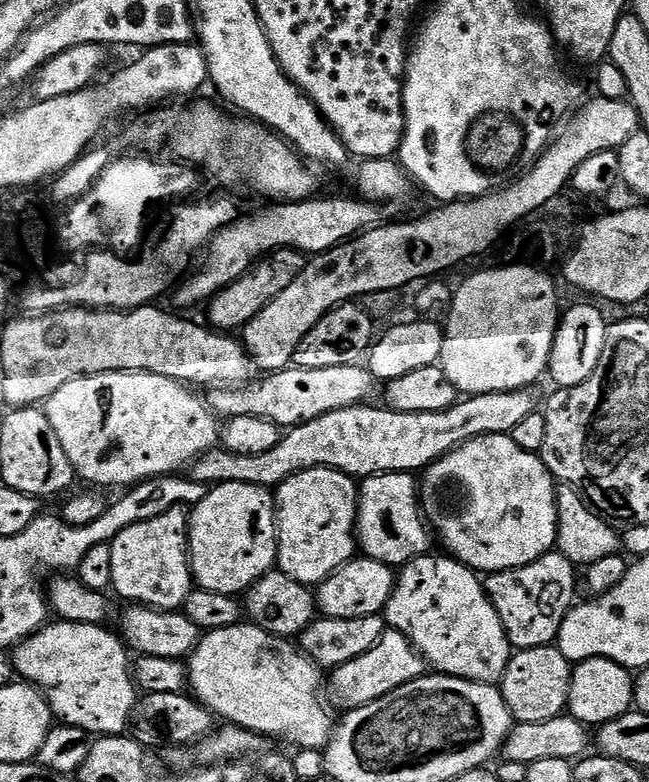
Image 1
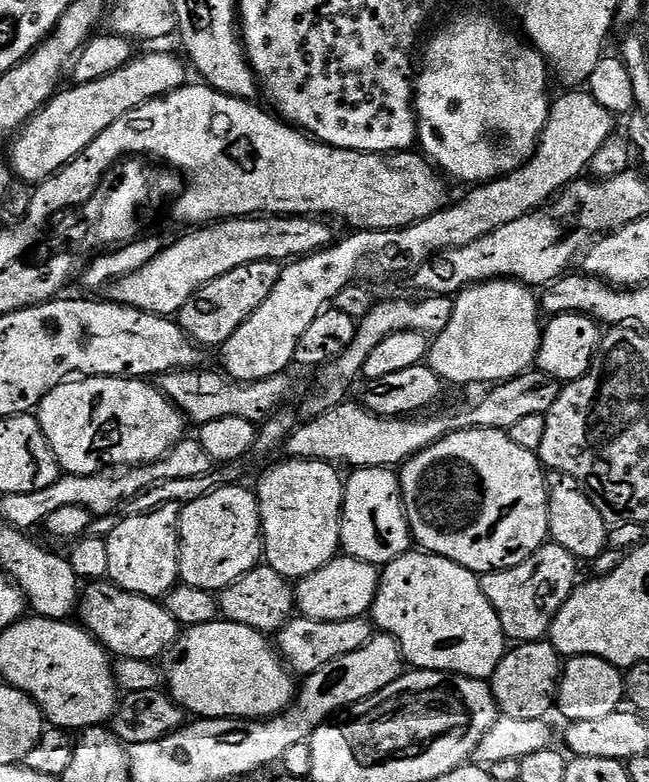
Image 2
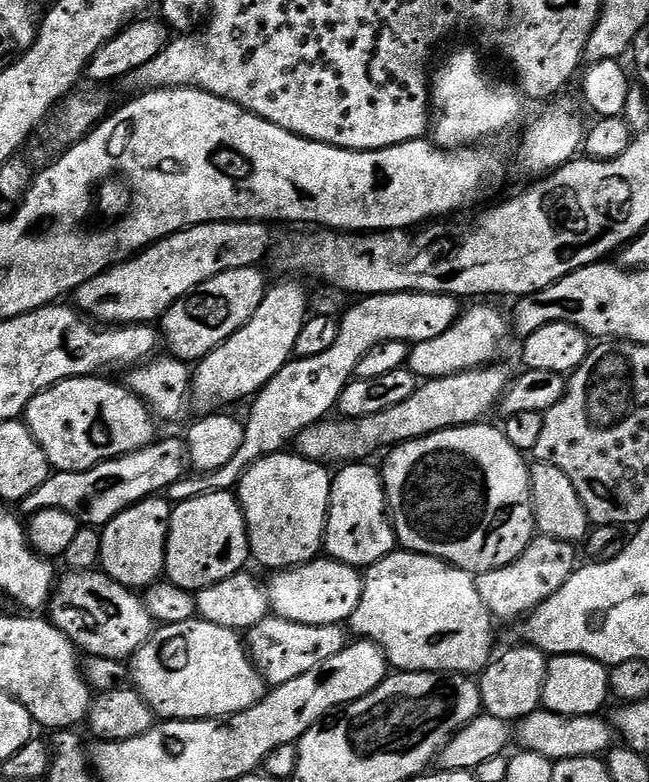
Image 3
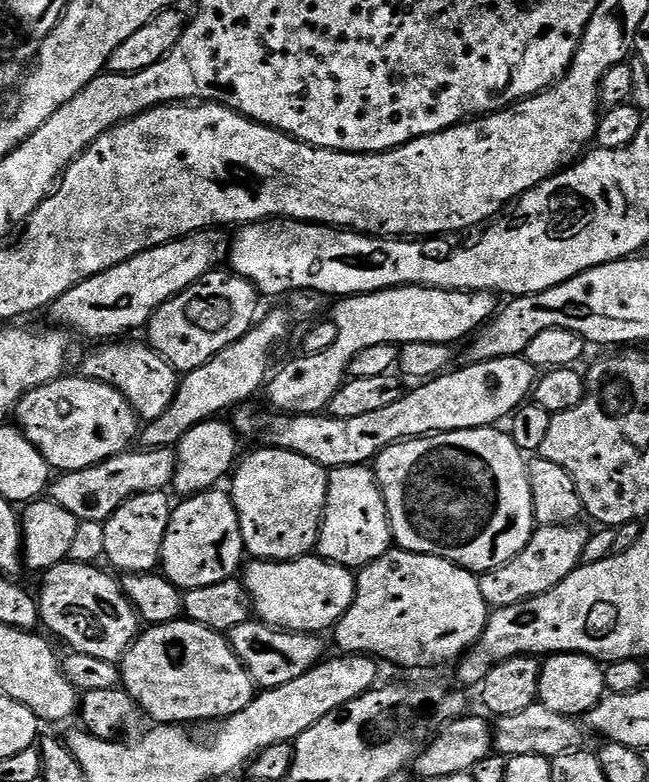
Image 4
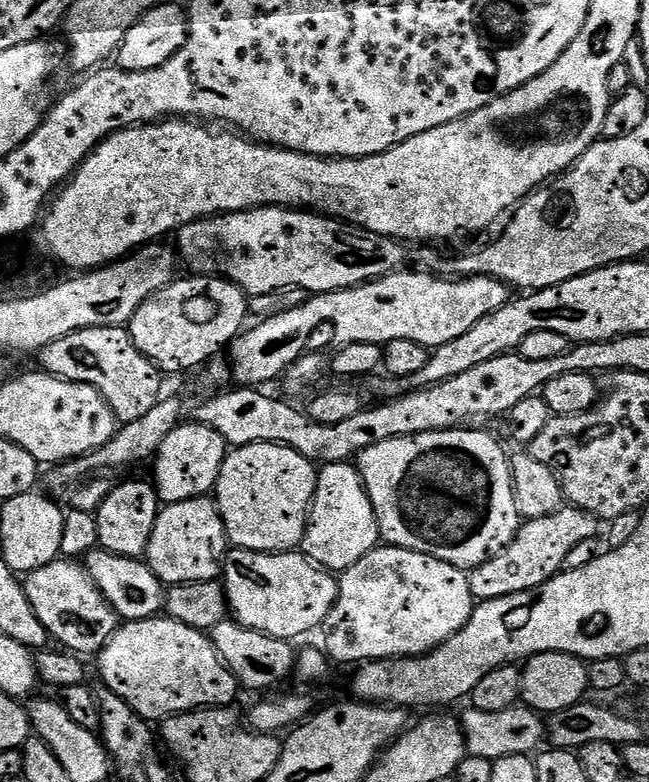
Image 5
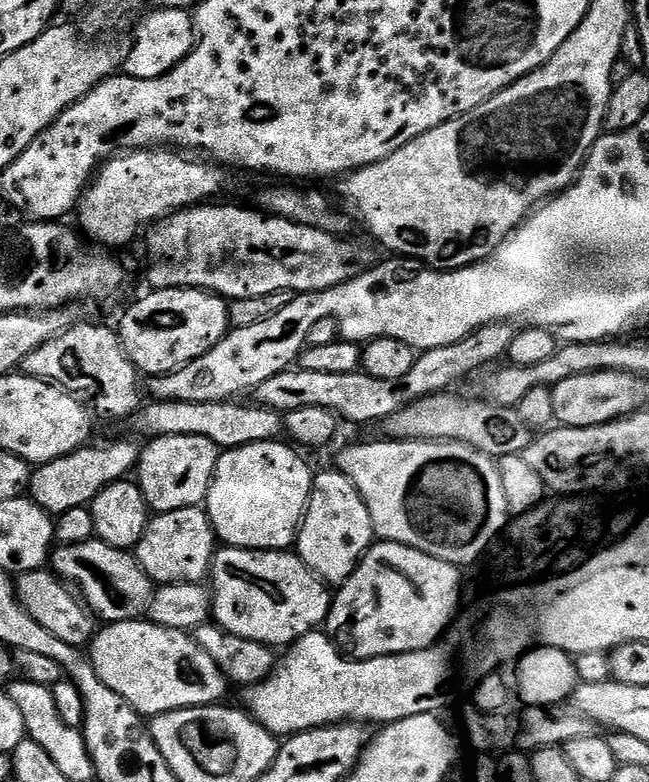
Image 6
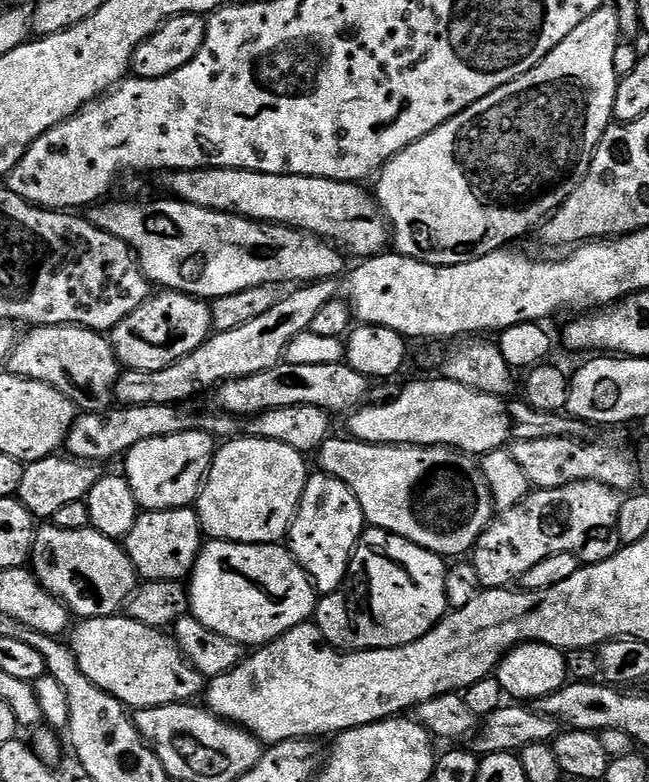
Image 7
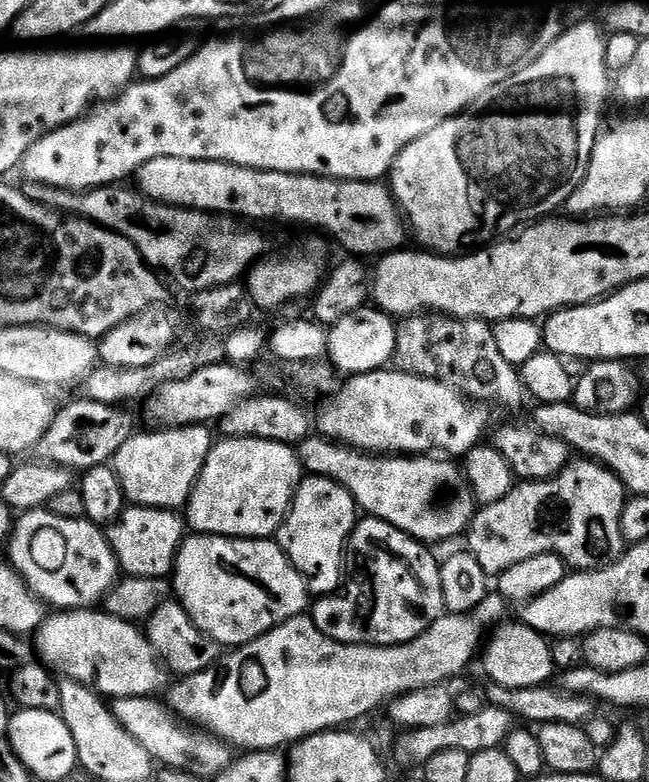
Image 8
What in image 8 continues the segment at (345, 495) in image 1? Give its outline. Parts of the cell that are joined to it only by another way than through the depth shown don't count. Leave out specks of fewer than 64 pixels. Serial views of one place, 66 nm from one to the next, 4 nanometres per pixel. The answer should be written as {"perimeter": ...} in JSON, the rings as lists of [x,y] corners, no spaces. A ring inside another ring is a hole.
{"perimeter":[[[220,438],[213,443],[210,454],[202,466],[200,476],[196,479],[196,485],[192,491],[192,497],[186,505],[186,524],[193,533],[206,536],[226,536],[233,540],[267,540],[275,537],[280,530],[280,524],[286,518],[289,508],[292,506],[292,497],[296,495],[297,487],[302,479],[300,457],[297,449],[291,444],[279,444],[273,440],[259,440],[258,438]]]}

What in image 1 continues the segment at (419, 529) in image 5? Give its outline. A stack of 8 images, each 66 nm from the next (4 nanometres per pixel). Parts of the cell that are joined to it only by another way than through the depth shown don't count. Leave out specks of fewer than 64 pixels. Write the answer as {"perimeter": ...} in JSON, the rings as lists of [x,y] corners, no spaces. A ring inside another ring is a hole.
{"perimeter":[[[479,436],[435,460],[422,472],[422,508],[434,529],[444,539],[449,553],[477,574],[505,572],[534,562],[556,548],[558,534],[557,481],[535,452],[522,450],[506,436]]]}

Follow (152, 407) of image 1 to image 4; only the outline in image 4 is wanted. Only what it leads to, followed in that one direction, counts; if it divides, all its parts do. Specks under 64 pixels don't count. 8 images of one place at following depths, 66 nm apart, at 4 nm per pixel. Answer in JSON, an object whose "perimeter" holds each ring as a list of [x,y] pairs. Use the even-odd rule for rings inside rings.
{"perimeter":[[[68,374],[30,390],[16,405],[14,420],[24,437],[46,458],[49,469],[57,473],[86,470],[109,460],[125,451],[138,436],[138,417],[127,398],[80,374]]]}

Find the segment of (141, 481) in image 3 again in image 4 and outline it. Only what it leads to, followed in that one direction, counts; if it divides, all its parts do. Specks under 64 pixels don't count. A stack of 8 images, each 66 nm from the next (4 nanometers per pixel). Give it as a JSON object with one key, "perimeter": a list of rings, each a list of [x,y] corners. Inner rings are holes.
{"perimeter":[[[144,448],[140,452],[125,450],[109,460],[77,472],[61,472],[51,481],[50,499],[62,510],[70,510],[78,521],[103,524],[130,499],[147,492],[162,492],[171,485],[176,473],[176,449]]]}

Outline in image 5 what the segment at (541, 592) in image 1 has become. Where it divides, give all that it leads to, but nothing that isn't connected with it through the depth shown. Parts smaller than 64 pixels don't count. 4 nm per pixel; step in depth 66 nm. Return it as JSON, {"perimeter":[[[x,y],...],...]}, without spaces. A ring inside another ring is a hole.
{"perimeter":[[[575,506],[561,507],[560,511],[550,514],[546,518],[524,520],[514,538],[514,542],[508,549],[501,552],[491,562],[483,564],[482,567],[471,569],[470,579],[473,597],[477,601],[483,602],[494,598],[506,598],[519,592],[532,592],[535,588],[542,587],[547,580],[554,579],[556,573],[564,568],[566,558],[577,551],[575,548],[580,548],[587,540],[595,538],[596,531],[599,528],[602,528],[601,521]]]}

